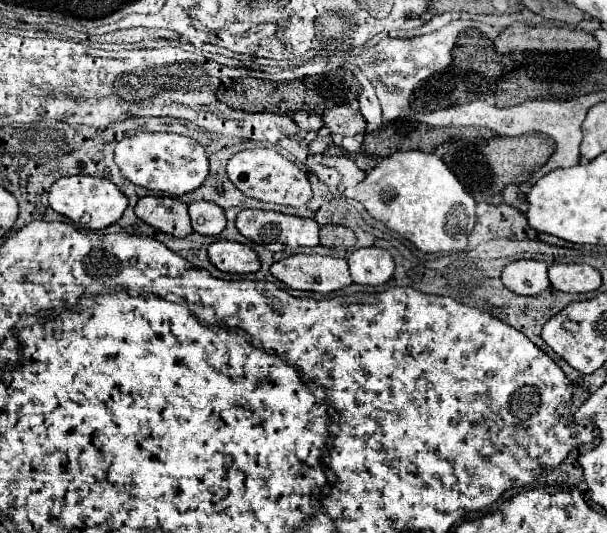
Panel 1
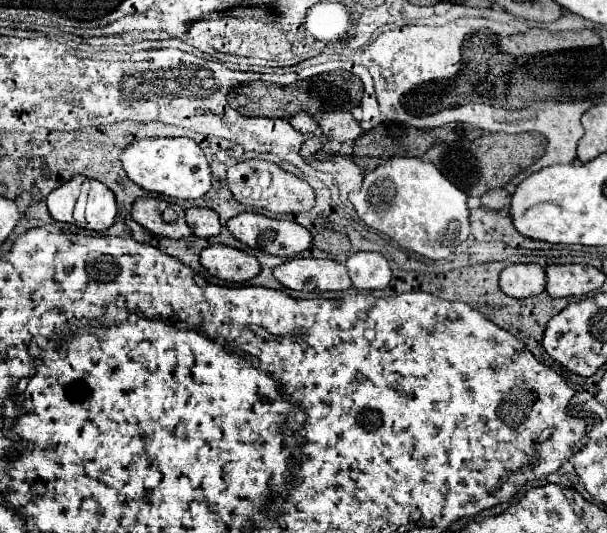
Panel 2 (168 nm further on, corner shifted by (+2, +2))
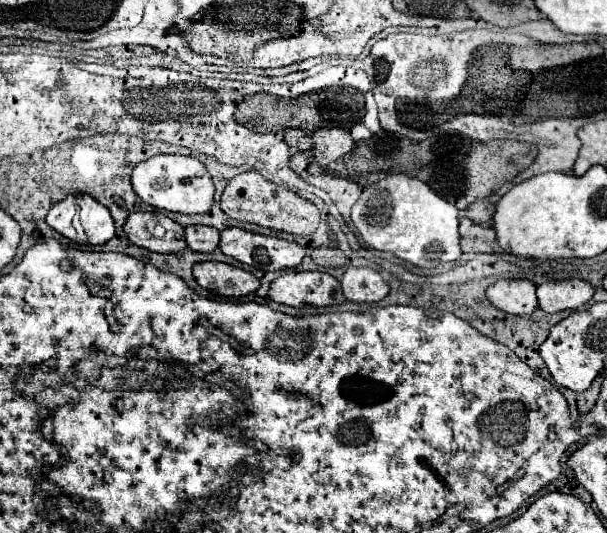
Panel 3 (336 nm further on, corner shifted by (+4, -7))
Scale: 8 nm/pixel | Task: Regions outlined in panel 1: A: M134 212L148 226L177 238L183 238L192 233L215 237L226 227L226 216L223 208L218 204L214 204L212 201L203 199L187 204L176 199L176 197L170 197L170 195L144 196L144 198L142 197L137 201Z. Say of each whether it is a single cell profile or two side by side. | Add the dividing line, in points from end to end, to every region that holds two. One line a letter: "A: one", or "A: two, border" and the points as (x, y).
A: two, border (188, 204), (187, 213), (193, 232)

